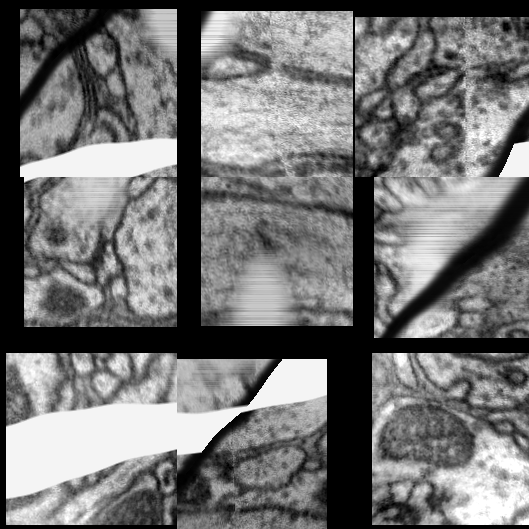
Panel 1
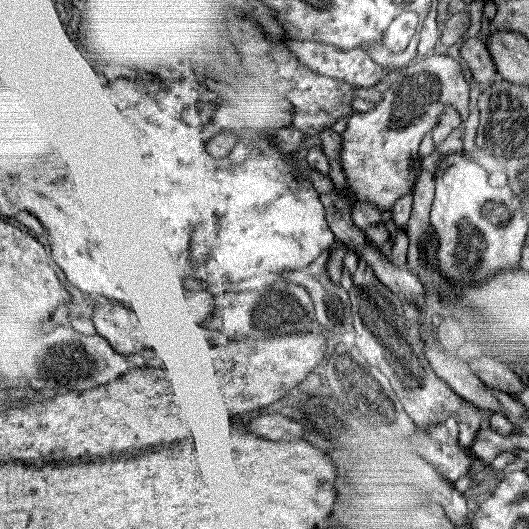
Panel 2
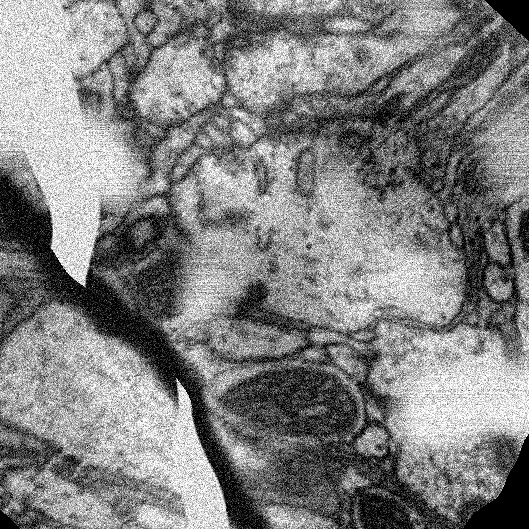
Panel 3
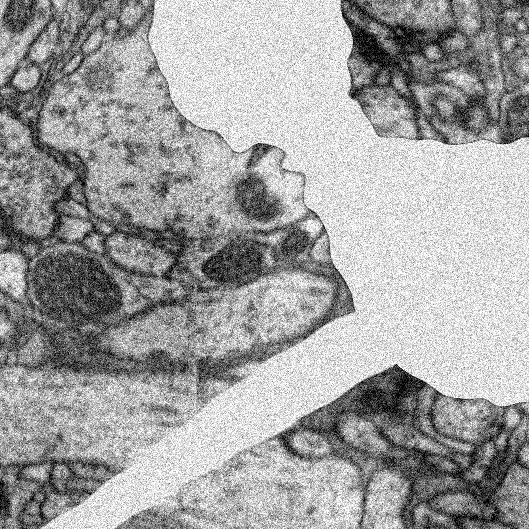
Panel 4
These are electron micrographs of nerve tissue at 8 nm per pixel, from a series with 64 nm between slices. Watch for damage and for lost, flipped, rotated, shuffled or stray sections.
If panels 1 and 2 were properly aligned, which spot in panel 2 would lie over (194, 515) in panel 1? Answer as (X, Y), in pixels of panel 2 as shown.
(274, 344)

